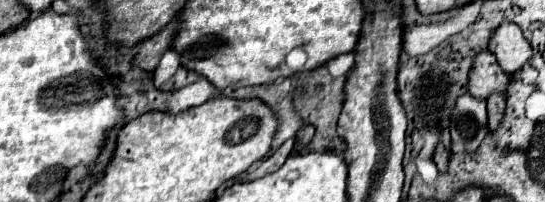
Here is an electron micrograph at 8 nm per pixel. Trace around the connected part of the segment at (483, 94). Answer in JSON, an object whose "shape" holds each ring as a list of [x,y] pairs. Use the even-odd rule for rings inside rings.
{"shape":[[[485,50],[485,52],[477,54],[477,62],[473,64],[469,92],[471,92],[471,96],[475,96],[479,100],[487,100],[495,92],[505,94],[509,80],[511,80],[511,76],[507,76],[501,70],[501,66],[497,64],[495,56],[489,50]]]}

